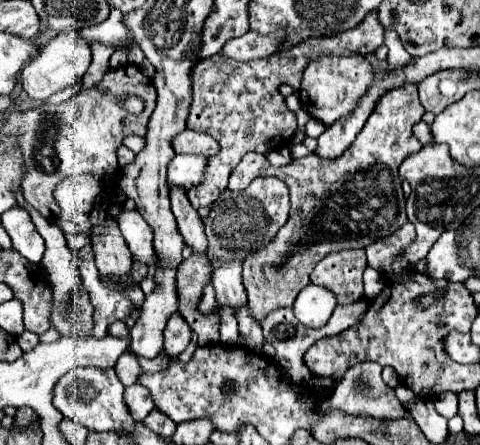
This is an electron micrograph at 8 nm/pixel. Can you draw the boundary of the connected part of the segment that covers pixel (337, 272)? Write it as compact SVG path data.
M348 250L340 254L330 254L324 258L314 272L310 282L330 290L338 304L352 304L362 300L362 272L366 268L364 250Z

